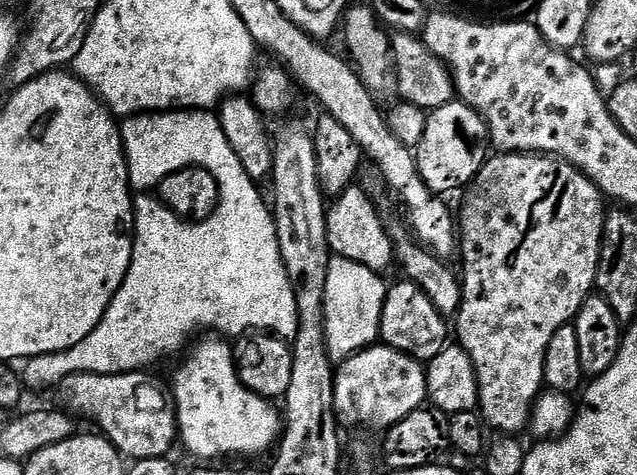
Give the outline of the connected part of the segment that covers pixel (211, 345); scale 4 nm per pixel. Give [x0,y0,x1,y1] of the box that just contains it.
[172,335,280,457]

